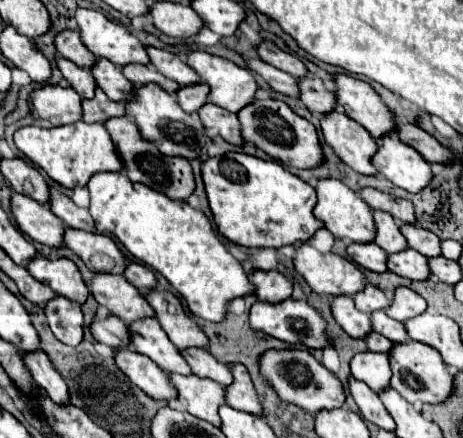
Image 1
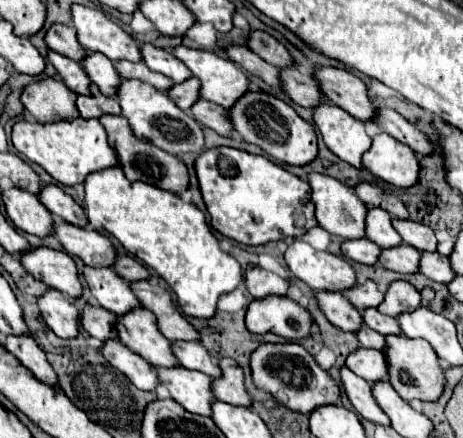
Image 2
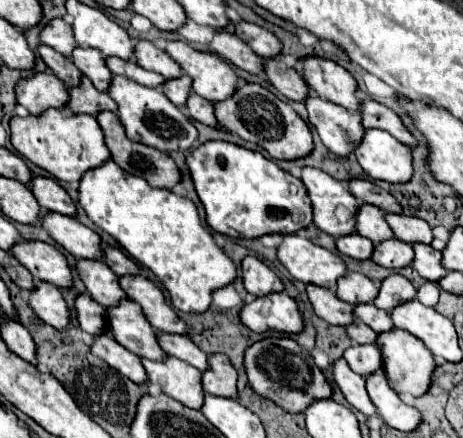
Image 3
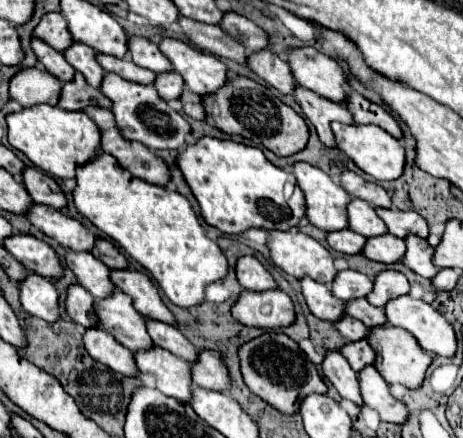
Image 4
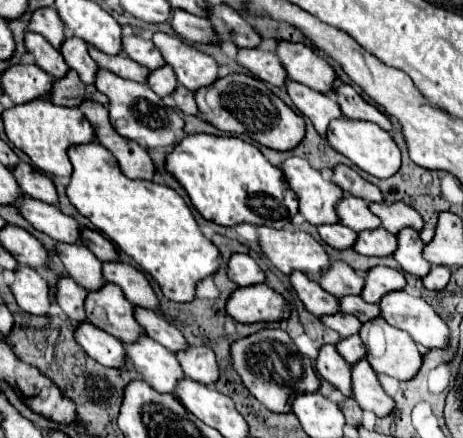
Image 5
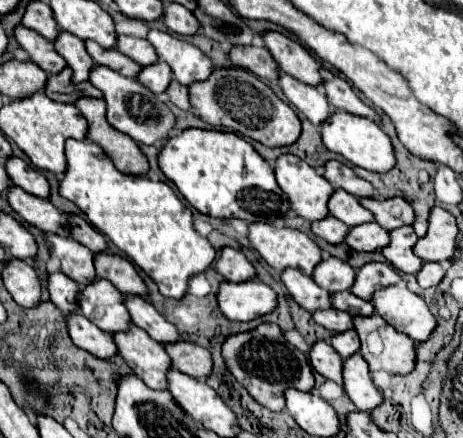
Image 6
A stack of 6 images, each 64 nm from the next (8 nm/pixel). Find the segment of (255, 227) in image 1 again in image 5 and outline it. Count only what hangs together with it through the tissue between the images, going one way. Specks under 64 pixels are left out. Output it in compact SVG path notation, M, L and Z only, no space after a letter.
M212 134L186 136L168 154L166 170L186 188L202 218L220 226L248 222L256 226L286 228L298 212L296 194L288 188L282 170L272 166L254 144L240 138Z

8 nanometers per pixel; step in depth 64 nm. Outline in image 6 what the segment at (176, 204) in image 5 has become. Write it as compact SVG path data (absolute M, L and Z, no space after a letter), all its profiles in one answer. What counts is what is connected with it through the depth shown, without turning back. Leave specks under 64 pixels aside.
M68 140L66 142L66 158L68 170L64 180L60 182L60 194L66 200L72 200L90 220L90 224L108 236L122 252L126 252L136 266L140 266L160 288L162 296L168 298L184 298L188 292L188 280L200 272L204 272L216 260L216 248L202 238L192 224L192 212L182 200L174 194L174 190L166 182L152 182L146 176L126 176L116 170L110 156L90 140Z

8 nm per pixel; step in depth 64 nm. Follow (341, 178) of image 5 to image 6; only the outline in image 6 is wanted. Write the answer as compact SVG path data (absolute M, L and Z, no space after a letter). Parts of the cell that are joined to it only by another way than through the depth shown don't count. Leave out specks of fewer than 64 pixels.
M334 160L328 162L324 178L328 178L332 186L342 188L342 190L350 192L352 196L358 196L358 198L374 198L376 196L374 186L370 182L362 180L360 176L356 176L354 170L342 162L334 162Z

